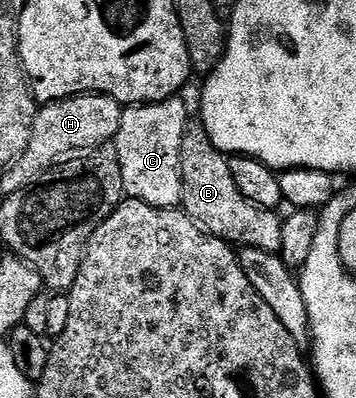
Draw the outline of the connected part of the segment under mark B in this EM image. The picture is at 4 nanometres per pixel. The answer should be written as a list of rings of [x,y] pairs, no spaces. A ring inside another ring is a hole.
[[[187,135],[180,148],[180,177],[182,180],[180,207],[182,211],[191,216],[194,219],[194,223],[202,231],[209,236],[215,236],[226,241],[231,246],[237,245],[236,242],[239,240],[239,245],[242,248],[259,248],[265,252],[278,254],[281,250],[281,228],[283,223],[280,216],[277,216],[279,213],[274,210],[260,208],[250,200],[244,199],[236,186],[234,175],[230,173],[230,160],[210,143],[210,139],[206,135],[197,135]]]

